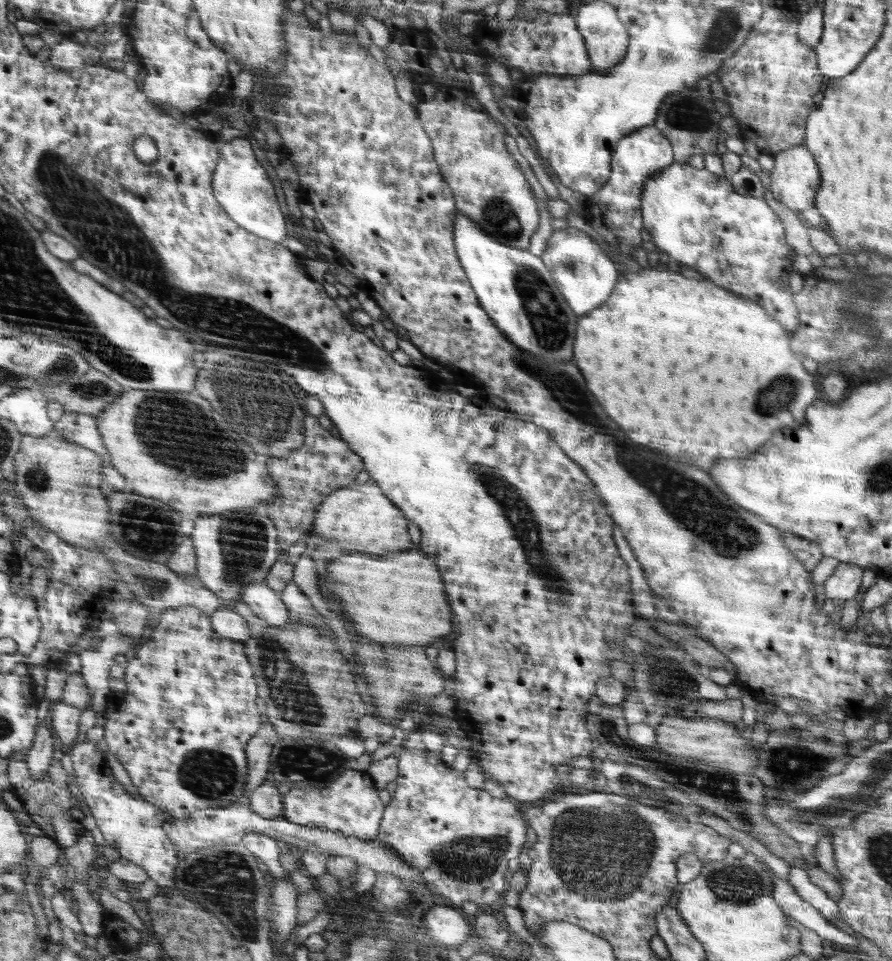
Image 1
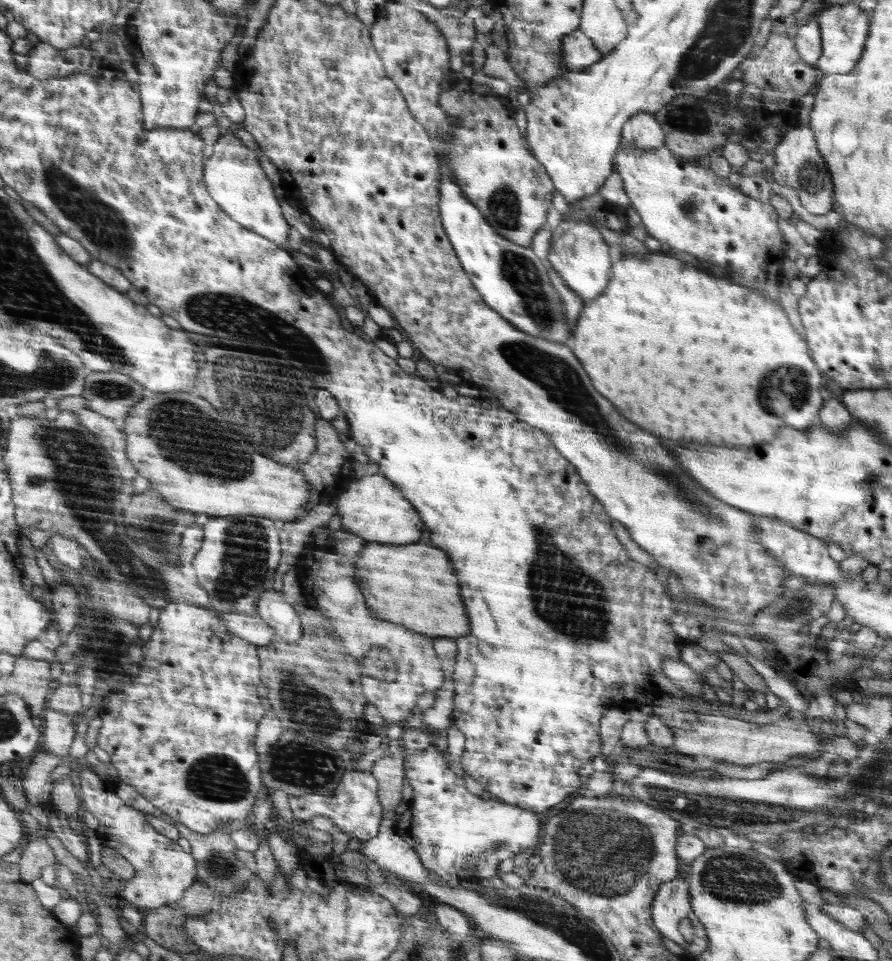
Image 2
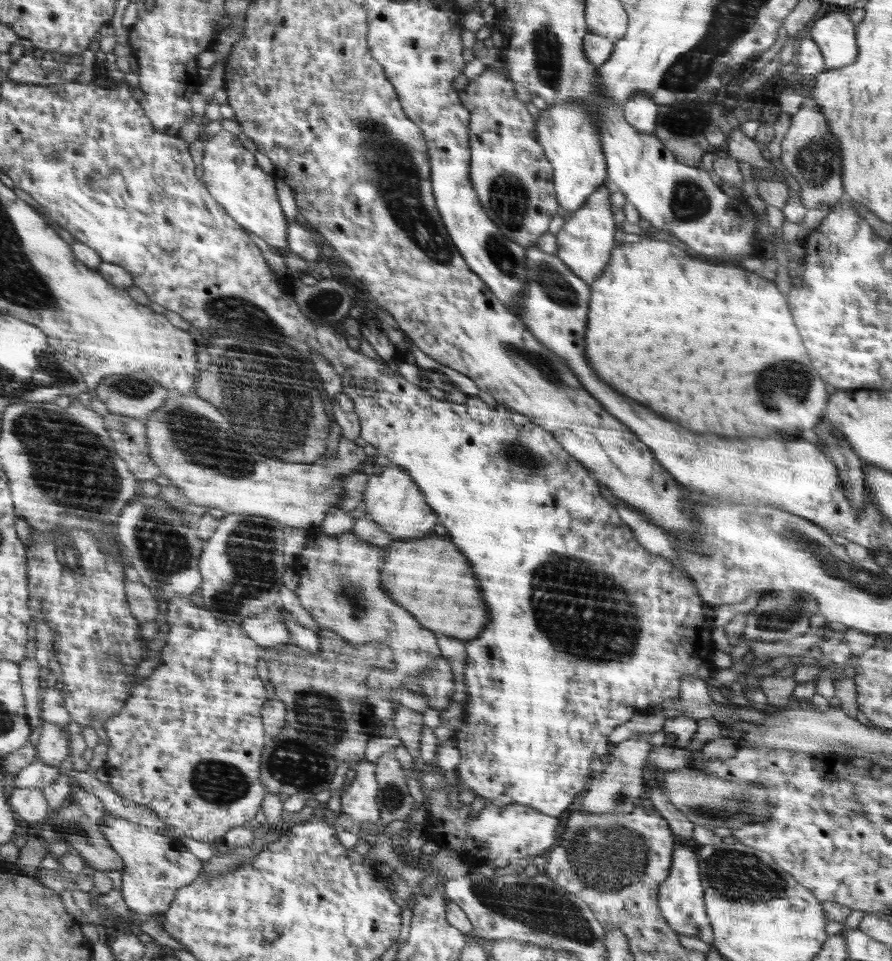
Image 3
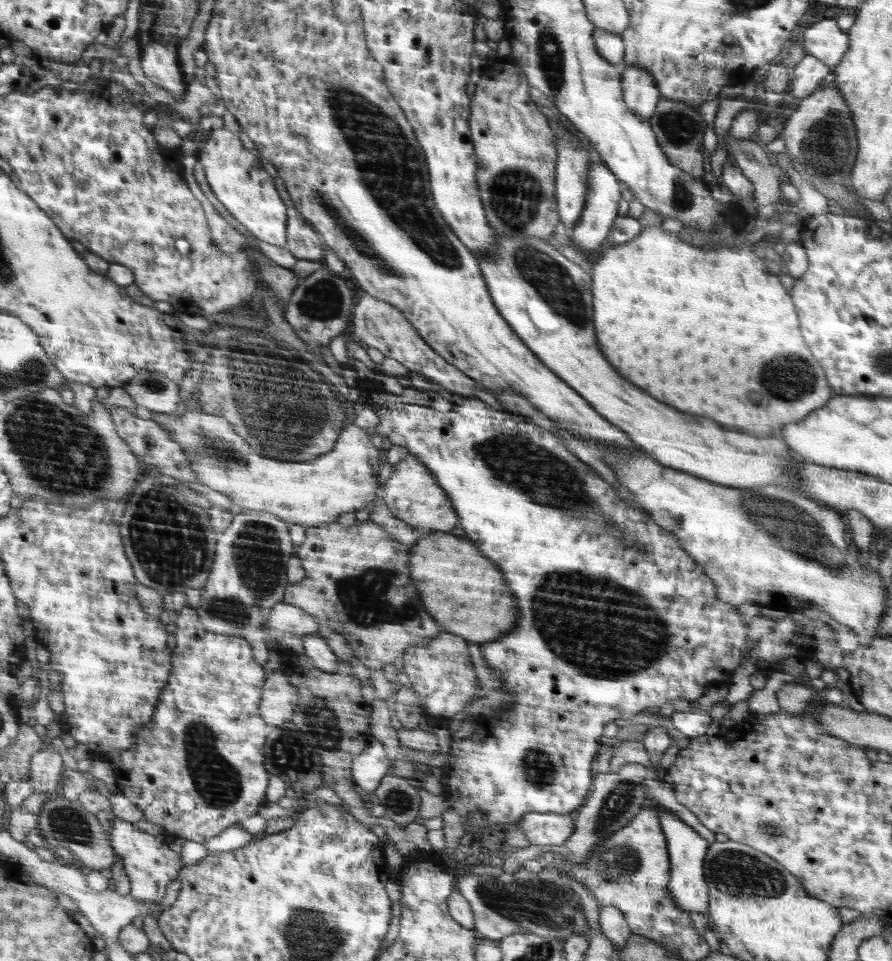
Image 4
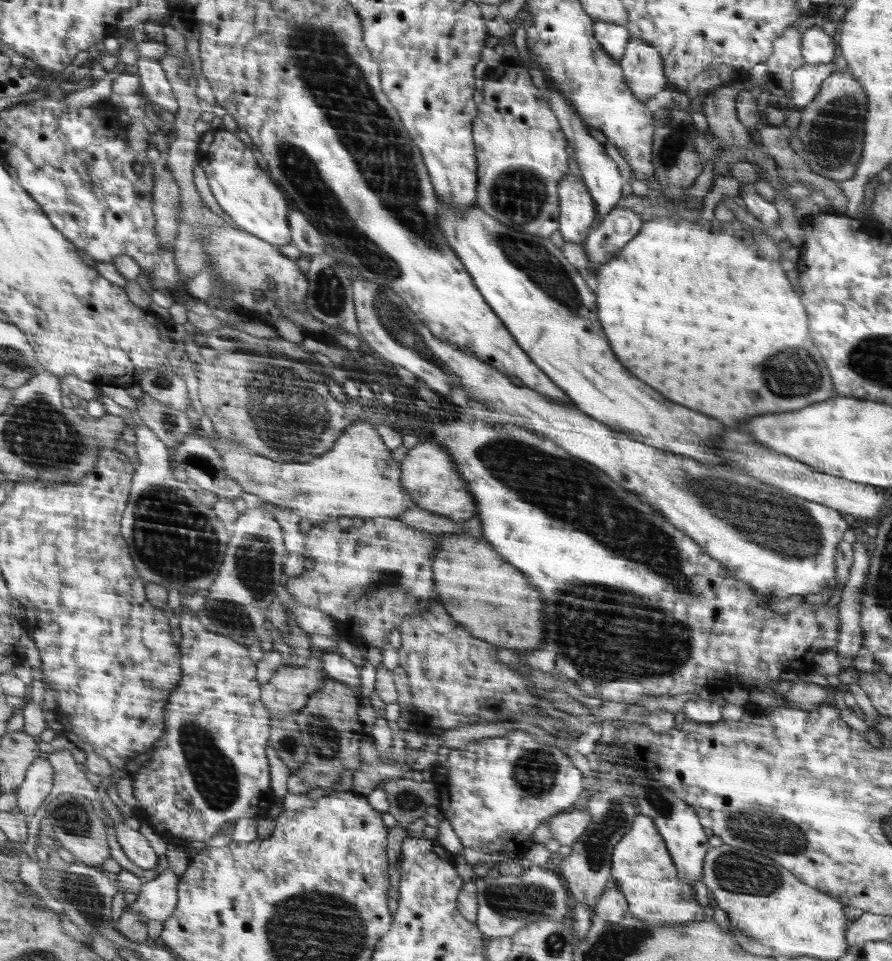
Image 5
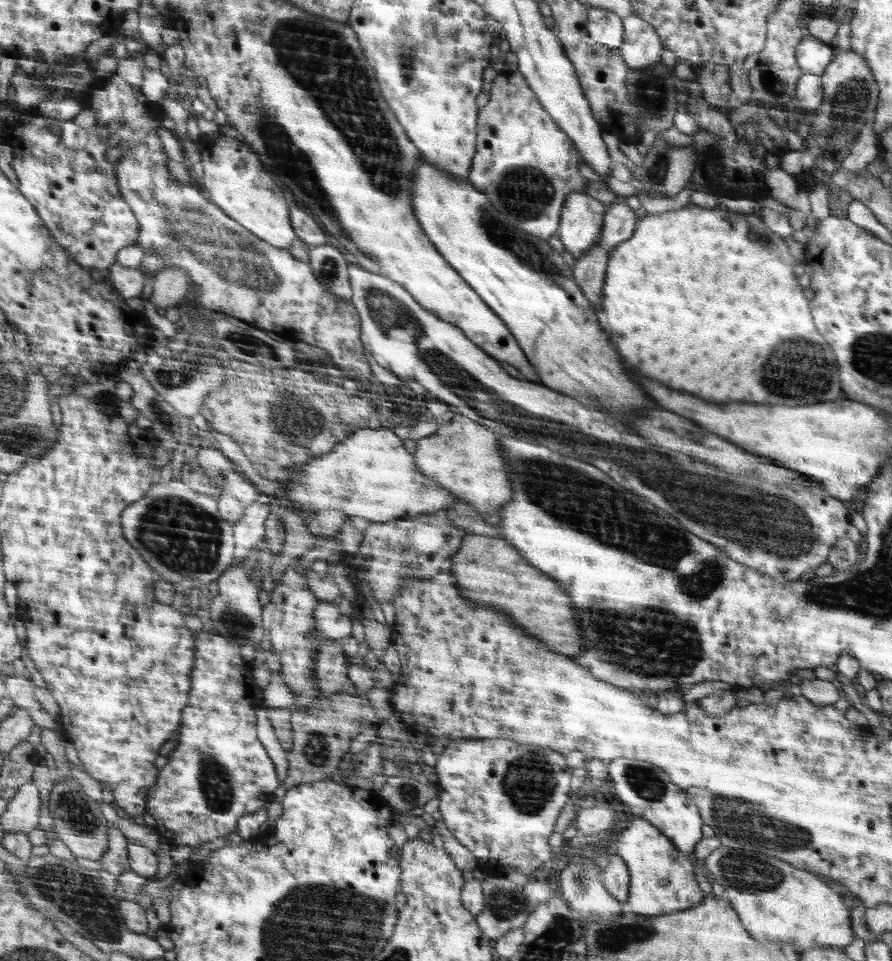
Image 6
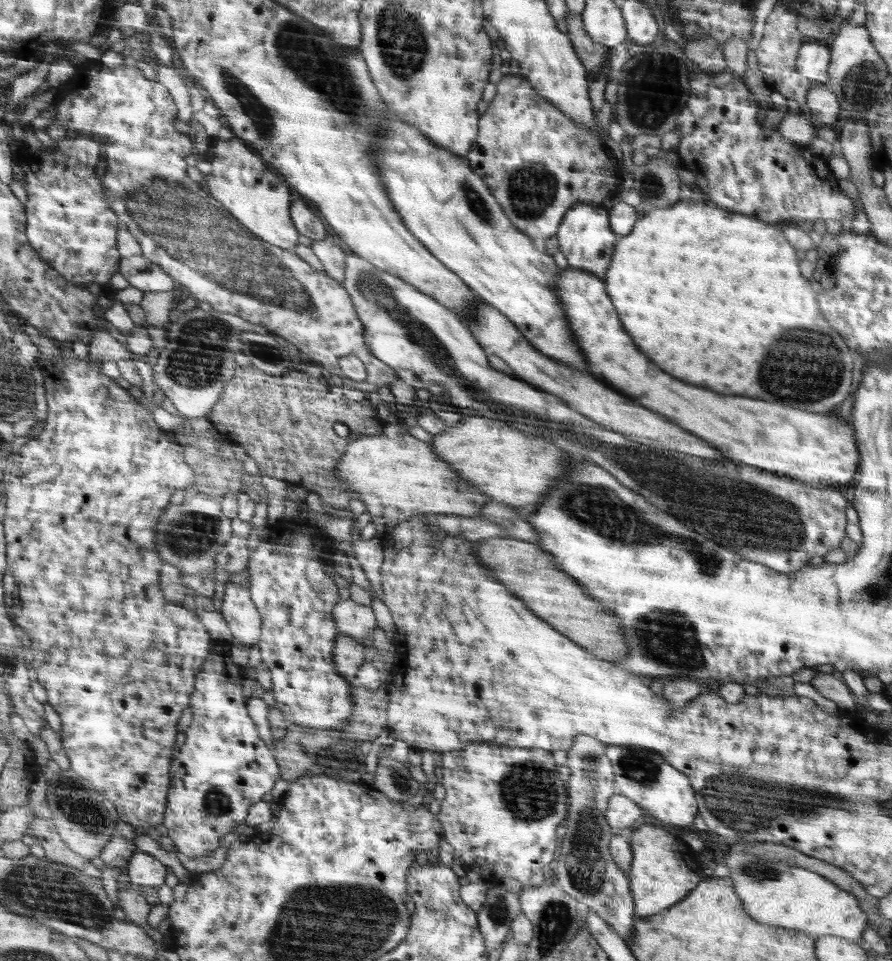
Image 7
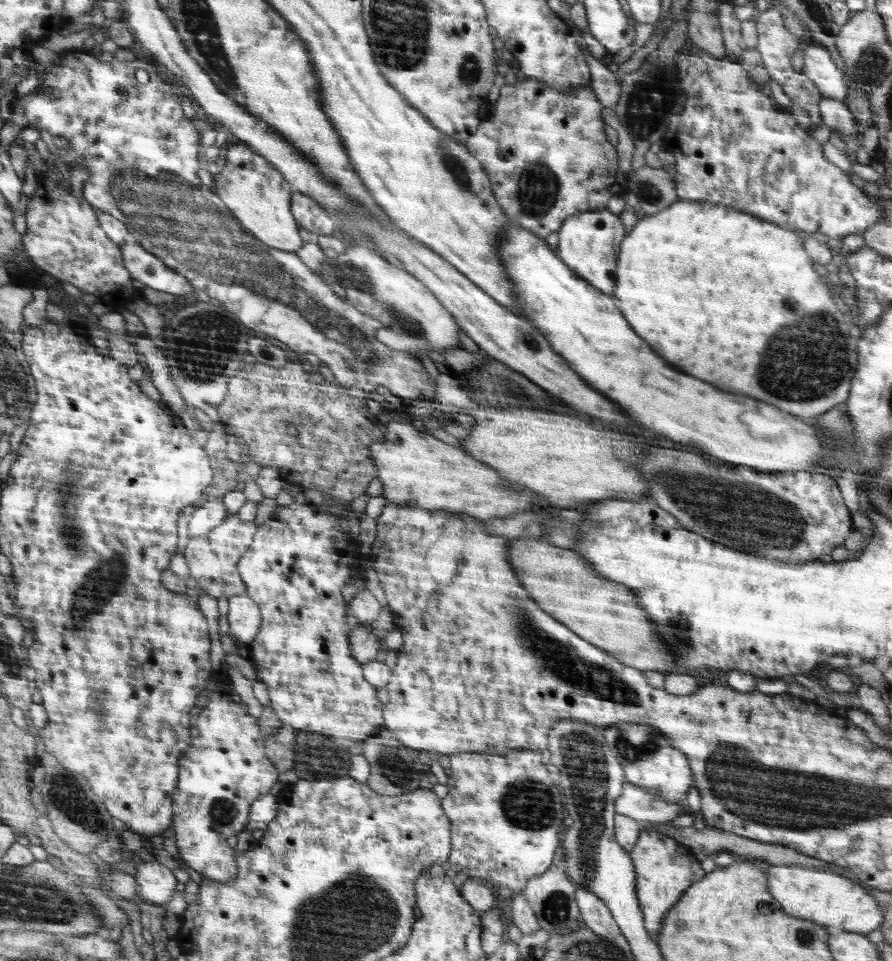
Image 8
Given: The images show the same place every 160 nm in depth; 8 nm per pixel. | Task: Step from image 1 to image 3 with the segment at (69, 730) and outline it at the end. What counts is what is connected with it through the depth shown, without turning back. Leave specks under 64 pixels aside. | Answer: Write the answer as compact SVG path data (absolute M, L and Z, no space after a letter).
M43 723L41 727L37 756L45 765L59 767L71 754L69 734L65 728L52 723Z

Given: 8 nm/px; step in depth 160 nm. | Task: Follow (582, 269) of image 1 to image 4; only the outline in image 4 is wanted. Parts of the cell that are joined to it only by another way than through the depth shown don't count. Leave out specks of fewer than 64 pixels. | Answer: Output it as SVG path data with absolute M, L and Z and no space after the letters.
M594 158L594 162L591 160L588 206L585 208L580 222L569 230L571 233L569 242L574 243L585 254L591 254L591 252L596 252L599 248L602 248L602 244L609 240L610 229L614 224L614 220L619 216L618 209L620 200L620 181L618 181L618 178L610 172L608 165L604 161L598 161L596 158Z

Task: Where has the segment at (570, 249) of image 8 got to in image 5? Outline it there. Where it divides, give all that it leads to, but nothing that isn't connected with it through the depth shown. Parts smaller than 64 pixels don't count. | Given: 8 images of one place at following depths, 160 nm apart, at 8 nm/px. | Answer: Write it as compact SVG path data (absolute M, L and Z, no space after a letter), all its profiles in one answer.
M570 174L562 180L562 238L565 243L584 244L597 220L597 202L580 177Z

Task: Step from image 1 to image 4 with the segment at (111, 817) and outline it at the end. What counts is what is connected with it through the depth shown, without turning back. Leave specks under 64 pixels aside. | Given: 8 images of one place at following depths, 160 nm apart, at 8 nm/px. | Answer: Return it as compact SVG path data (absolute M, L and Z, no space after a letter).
M115 819L110 830L109 843L113 851L122 860L124 870L130 881L130 893L136 900L143 902L159 902L166 900L166 892L170 892L170 884L179 880L178 875L186 864L182 864L182 856L170 848L170 836L152 835L139 830L131 822Z

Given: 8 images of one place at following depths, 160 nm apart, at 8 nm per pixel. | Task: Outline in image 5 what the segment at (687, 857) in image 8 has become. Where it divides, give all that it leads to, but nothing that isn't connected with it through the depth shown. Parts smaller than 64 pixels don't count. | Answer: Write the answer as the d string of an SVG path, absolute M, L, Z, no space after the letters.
M637 814L630 830L616 843L611 858L611 882L616 881L629 906L629 914L650 926L679 926L704 920L704 909L696 901L694 885L677 876L677 868L654 821Z

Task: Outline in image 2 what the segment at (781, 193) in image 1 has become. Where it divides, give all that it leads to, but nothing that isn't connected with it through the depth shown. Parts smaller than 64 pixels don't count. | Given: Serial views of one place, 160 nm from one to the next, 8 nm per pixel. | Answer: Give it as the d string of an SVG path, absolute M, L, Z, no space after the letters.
M798 122L790 130L785 131L782 140L773 151L774 162L769 178L779 185L789 186L798 193L798 200L808 213L824 215L834 210L834 185L826 166L824 157L817 149L814 133L808 124Z

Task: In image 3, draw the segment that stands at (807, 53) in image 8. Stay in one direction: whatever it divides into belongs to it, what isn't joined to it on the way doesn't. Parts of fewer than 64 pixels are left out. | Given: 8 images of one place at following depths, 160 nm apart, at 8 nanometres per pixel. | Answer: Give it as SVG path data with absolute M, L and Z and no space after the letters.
M848 12L826 13L812 20L808 31L825 58L826 71L848 66L856 60L856 29Z

